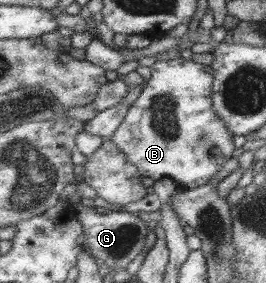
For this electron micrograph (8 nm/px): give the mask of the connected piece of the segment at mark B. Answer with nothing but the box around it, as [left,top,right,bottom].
[108,56,234,189]

